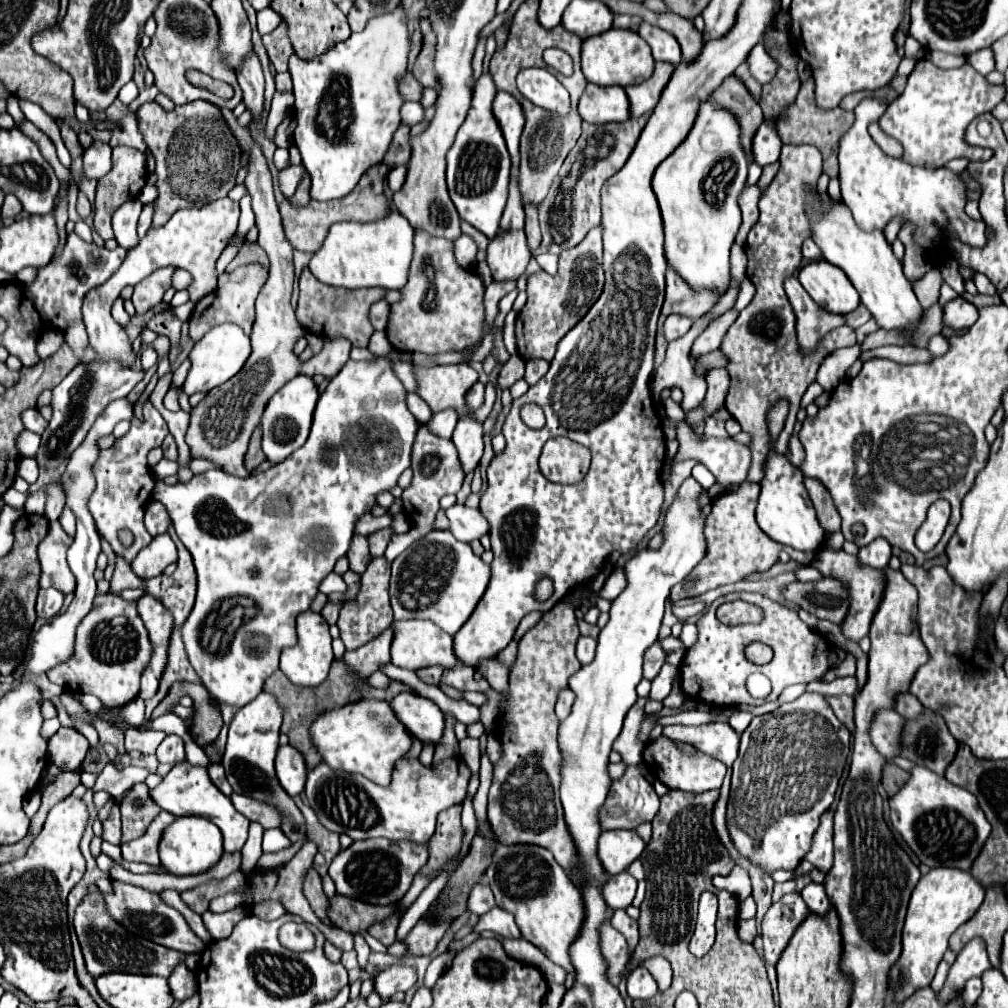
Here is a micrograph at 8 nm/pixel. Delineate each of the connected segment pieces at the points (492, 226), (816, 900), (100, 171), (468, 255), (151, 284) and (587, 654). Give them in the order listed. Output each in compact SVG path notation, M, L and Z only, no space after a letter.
M482 75L474 85L472 107L466 115L466 121L458 129L456 141L448 151L448 191L450 197L464 221L482 231L488 239L494 239L500 227L500 215L508 197L508 179L510 179L510 157L498 121L492 115L492 99L496 87L490 75Z
M808 883L802 891L800 891L802 899L806 901L808 909L818 913L818 915L824 915L828 909L830 909L830 901L828 901L828 895L824 891L824 885L820 883Z
M94 141L86 151L84 151L84 177L86 179L100 179L104 177L112 163L110 163L112 149L108 143Z
M462 233L456 241L454 241L454 251L456 251L456 261L462 265L462 267L472 267L474 263L476 263L476 251L478 251L478 247L476 247L476 241L470 237L470 235L466 235L466 233Z
M172 267L156 269L150 277L142 279L142 281L134 287L132 303L134 303L134 307L136 307L136 313L146 313L148 309L160 305L164 291L170 287L172 273L174 273Z
M580 636L576 645L576 657L582 665L590 663L594 657L597 641L589 636Z

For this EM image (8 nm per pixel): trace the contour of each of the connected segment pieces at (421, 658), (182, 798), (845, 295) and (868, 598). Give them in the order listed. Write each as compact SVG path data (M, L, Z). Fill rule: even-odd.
M414 619L414 621L396 621L394 623L392 663L396 667L410 669L410 671L418 671L422 667L432 667L432 665L440 665L444 669L452 669L456 665L462 665L460 659L454 653L452 637L448 633L440 631L440 627L436 627L436 623L418 621L418 619Z
M188 761L180 763L180 767L172 767L172 771L162 779L162 783L156 789L150 789L152 799L168 813L182 817L182 815L196 815L196 817L206 817L224 835L224 851L234 853L240 851L248 839L248 825L250 821L238 813L230 801L220 789L214 787L214 783L208 779L208 767L206 765L192 765Z
M812 261L800 269L798 279L808 295L830 313L850 313L860 305L852 283L840 267L832 267L828 261Z
M828 543L824 545L824 549L820 549L820 555L816 555L814 561L816 563L812 563L812 567L816 567L824 577L844 583L848 591L850 607L848 607L848 615L844 617L844 623L840 625L840 629L846 639L860 643L864 637L868 636L872 615L876 613L876 607L880 603L880 595L884 591L884 573L872 567L860 567L860 561L856 555L850 555L844 549L832 549Z

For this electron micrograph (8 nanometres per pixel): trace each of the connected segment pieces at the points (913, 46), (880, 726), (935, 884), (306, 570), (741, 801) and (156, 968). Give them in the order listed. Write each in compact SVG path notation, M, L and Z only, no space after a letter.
M906 37L906 45L904 45L904 51L908 57L914 57L914 59L924 59L926 57L926 51L920 47L920 43L912 37Z
M880 709L870 721L870 741L884 757L898 755L898 743L904 719L894 709Z
M936 867L920 877L912 891L904 935L902 935L902 955L890 971L890 987L896 991L896 1001L902 1003L912 991L930 985L942 955L948 951L950 935L966 923L982 905L986 889L976 883L970 871L960 871L956 867Z
M392 349L384 357L374 357L370 361L352 361L350 359L340 369L340 373L330 379L328 387L320 395L316 411L314 411L314 421L312 421L312 431L310 431L308 441L300 449L296 449L292 455L288 455L282 463L272 465L268 471L256 473L256 475L248 475L246 479L240 479L240 477L232 477L232 475L228 475L228 473L224 473L220 469L210 469L206 473L194 475L188 483L167 485L163 481L156 482L152 497L162 501L164 507L168 509L172 525L174 525L180 541L184 543L184 547L190 551L190 555L194 559L196 573L198 573L196 603L194 603L194 609L190 611L188 619L182 625L184 649L186 649L186 655L188 655L192 667L196 669L196 675L202 679L206 691L210 693L210 699L218 707L222 707L222 705L244 707L246 703L250 703L262 691L264 681L278 669L278 657L280 657L282 649L292 647L296 643L296 617L302 611L310 609L312 601L318 595L320 583L326 579L328 573L332 573L334 563L340 557L344 557L346 551L350 549L350 543L352 543L358 519L362 515L370 513L372 507L376 505L378 493L390 491L392 487L396 487L400 475L404 473L404 469L408 469L412 465L412 443L416 439L416 431L418 431L420 423L416 421L416 417L406 407L406 387L402 385L402 381L396 377L396 373L392 369L392 365L396 361L400 361L400 353L396 349Z
M804 693L776 711L754 717L742 733L740 753L734 763L732 789L728 801L728 829L738 851L750 861L762 865L768 873L774 869L796 869L810 849L812 835L820 815L832 805L838 781L850 753L850 731L834 715L830 703L820 693Z
M88 895L82 899L82 903L76 909L74 917L74 929L78 935L78 941L82 945L86 969L92 977L100 977L110 971L122 971L122 973L140 973L140 975L158 975L158 977L170 977L172 969L180 959L184 959L184 953L156 945L144 937L132 935L122 925L110 919L104 899L98 895Z

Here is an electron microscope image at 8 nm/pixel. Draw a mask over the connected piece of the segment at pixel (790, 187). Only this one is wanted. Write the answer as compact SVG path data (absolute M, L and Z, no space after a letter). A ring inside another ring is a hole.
M784 145L780 155L780 171L774 181L766 187L760 199L760 219L750 229L746 241L748 255L748 279L756 287L756 295L746 309L740 311L738 319L730 325L728 333L722 339L720 351L728 359L730 373L730 389L726 395L726 409L730 415L742 425L742 431L752 435L752 467L748 473L748 481L762 481L764 465L772 451L784 453L788 447L788 439L792 435L796 413L800 409L800 399L810 383L816 381L816 373L820 363L836 349L850 347L856 343L854 329L842 325L830 331L816 351L802 355L796 343L796 319L790 307L790 301L784 291L784 279L792 275L802 261L802 241L810 237L808 217L804 213L804 187L816 185L822 173L822 155L812 145ZM792 233L792 243L790 243ZM786 399L790 403L790 413L786 417L784 429L778 439L772 439L768 431L768 413L780 401Z

